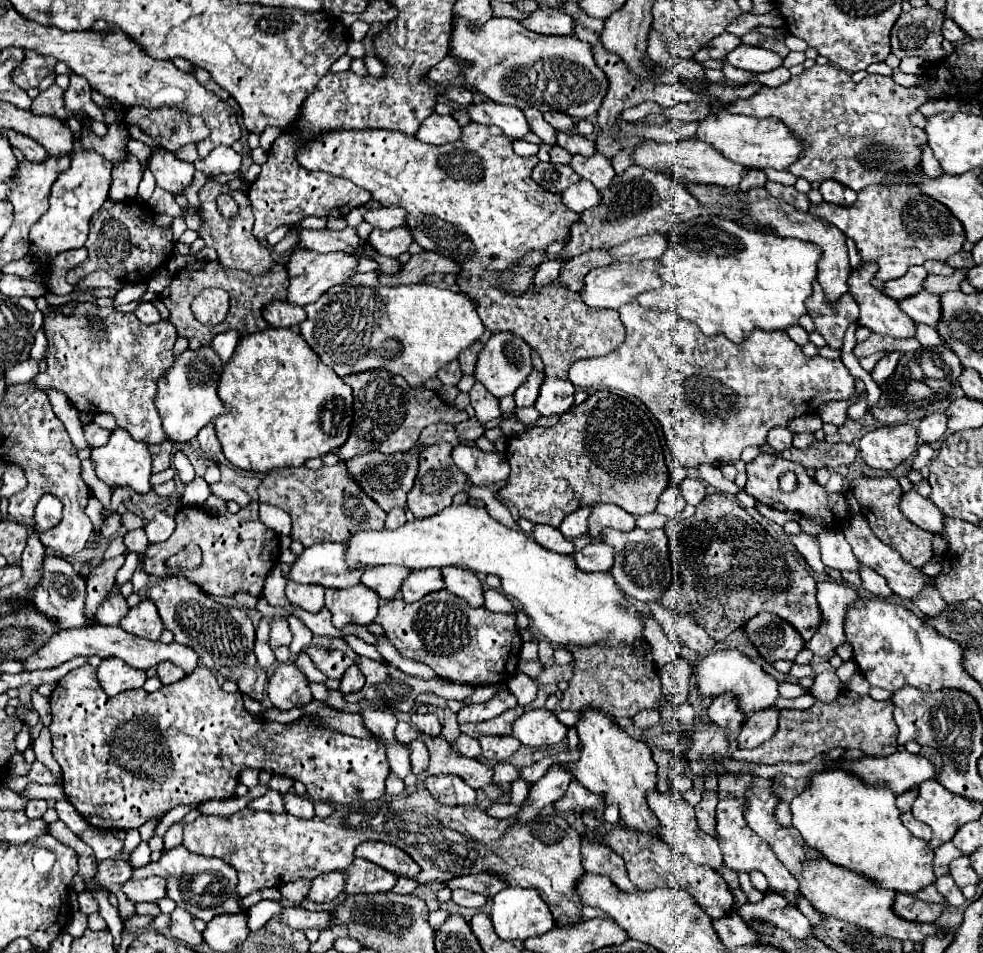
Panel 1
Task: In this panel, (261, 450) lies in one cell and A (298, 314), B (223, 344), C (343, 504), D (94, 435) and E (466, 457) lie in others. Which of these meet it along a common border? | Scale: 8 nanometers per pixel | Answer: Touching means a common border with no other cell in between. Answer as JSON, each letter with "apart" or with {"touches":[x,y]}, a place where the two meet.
{"A":{"touches":[279,327]},"B":{"touches":[234,350]},"C":{"touches":[284,467]},"D":"apart","E":"apart"}

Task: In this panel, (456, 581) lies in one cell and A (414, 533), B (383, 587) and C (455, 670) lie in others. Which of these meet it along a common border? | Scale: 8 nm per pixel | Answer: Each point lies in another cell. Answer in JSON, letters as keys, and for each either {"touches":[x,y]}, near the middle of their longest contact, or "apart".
{"A":{"touches":[460,566]},"B":"apart","C":{"touches":[463,599]}}

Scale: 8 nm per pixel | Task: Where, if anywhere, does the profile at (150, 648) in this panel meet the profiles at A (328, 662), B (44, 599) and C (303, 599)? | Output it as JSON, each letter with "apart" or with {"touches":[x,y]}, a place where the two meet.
{"A":"apart","B":{"touches":[75,627]},"C":"apart"}

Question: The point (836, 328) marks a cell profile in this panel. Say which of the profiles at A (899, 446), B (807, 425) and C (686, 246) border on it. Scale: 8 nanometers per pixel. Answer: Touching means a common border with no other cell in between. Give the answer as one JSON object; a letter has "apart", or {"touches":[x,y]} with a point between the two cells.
{"A":"apart","B":"apart","C":{"touches":[810,298]}}

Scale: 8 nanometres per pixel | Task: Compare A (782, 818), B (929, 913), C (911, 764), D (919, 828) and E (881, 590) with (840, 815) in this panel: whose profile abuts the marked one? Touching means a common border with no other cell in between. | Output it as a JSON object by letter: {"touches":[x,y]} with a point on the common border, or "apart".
{"A":{"touches":[791,814]},"B":{"touches":[905,893]},"C":{"touches":[866,781]},"D":{"touches":[910,831]},"E":"apart"}

